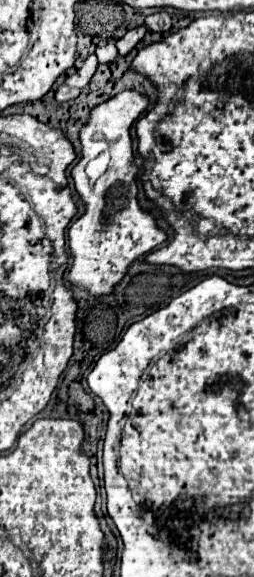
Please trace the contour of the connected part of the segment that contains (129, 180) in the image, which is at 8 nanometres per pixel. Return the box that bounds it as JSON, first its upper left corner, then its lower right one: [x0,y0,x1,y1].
[68,91,166,295]

